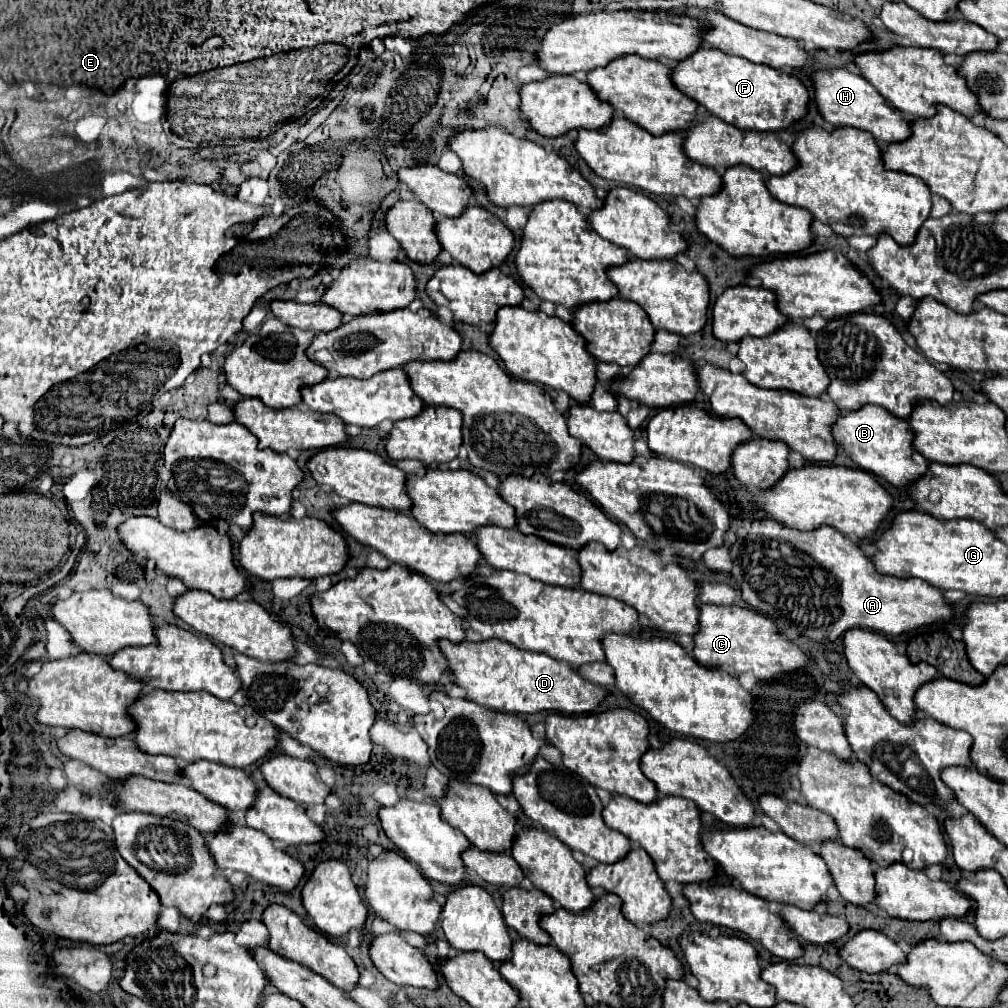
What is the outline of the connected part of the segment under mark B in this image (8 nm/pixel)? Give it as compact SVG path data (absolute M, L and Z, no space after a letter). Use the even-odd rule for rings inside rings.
M867 406L859 412L843 412L833 428L833 436L861 470L877 474L897 488L915 484L921 476L925 476L929 468L929 460L923 458L913 446L915 434L911 432L909 422L891 416L891 412L887 412L885 408Z

